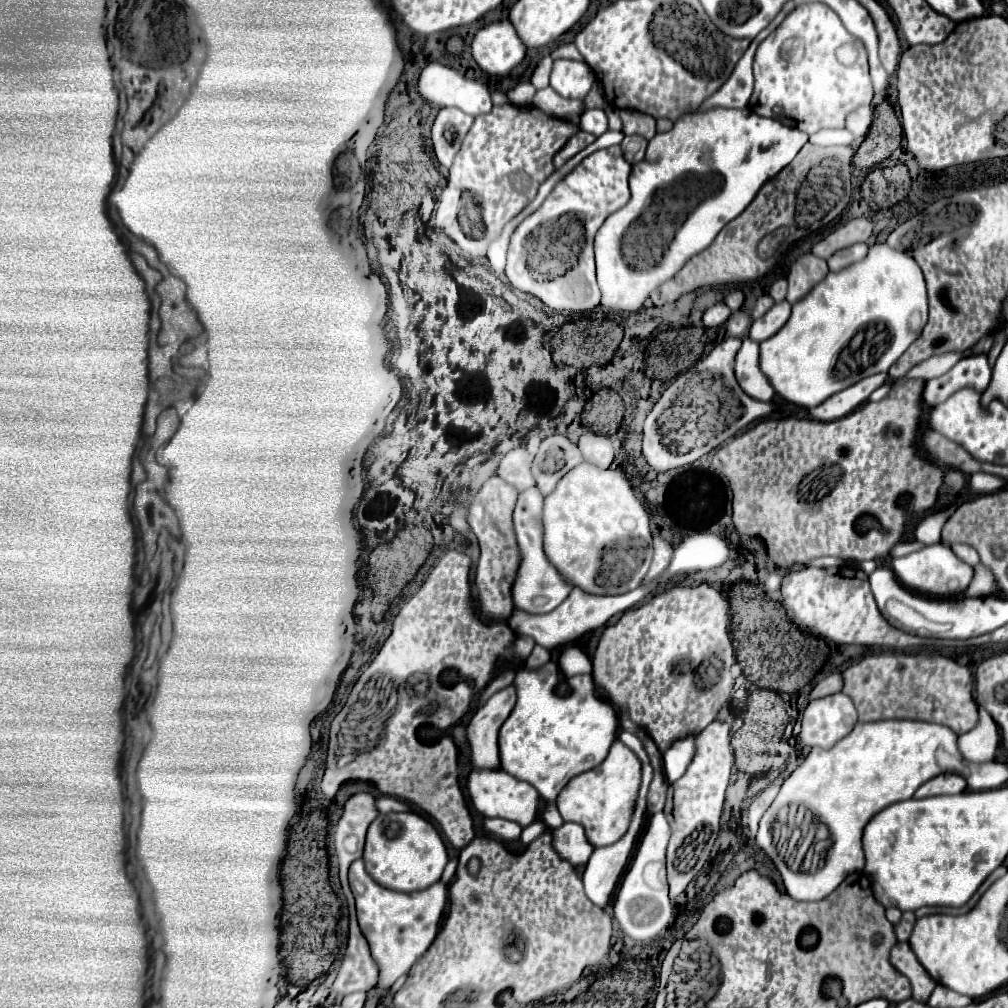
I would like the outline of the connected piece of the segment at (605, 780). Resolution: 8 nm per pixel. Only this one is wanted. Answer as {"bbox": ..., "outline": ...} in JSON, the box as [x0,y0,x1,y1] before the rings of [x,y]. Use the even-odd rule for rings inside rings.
{"bbox":[557,740,641,848],"outline":[[[615,740],[607,758],[599,766],[595,766],[589,772],[577,774],[567,782],[567,786],[561,790],[557,798],[557,808],[563,814],[565,822],[577,822],[585,828],[587,840],[595,848],[613,844],[625,834],[629,826],[629,816],[635,806],[639,782],[641,782],[639,758],[629,748],[623,748],[619,740]]]}

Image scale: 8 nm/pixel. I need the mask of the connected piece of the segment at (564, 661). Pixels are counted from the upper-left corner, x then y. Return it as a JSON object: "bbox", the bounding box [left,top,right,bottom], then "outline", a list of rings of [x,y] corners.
{"bbox":[559,646,591,678],"outline":[[[567,646],[559,654],[559,670],[565,678],[577,676],[577,674],[589,674],[591,672],[591,659],[587,653],[577,646]]]}

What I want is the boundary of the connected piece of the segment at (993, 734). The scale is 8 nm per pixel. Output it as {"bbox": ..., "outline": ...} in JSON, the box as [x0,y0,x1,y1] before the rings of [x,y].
{"bbox":[957,706,999,762],"outline":[[[979,706],[979,724],[971,732],[965,732],[957,738],[959,752],[969,762],[993,762],[999,742],[997,724],[993,718]]]}

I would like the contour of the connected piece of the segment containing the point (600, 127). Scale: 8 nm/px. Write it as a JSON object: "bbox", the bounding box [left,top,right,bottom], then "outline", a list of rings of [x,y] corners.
{"bbox":[579,108,609,136],"outline":[[[595,108],[595,110],[585,110],[579,124],[581,124],[581,130],[591,132],[591,134],[595,134],[595,136],[601,136],[603,132],[609,130],[609,126],[607,126],[607,116],[605,116],[605,112],[599,110],[599,108]]]}

